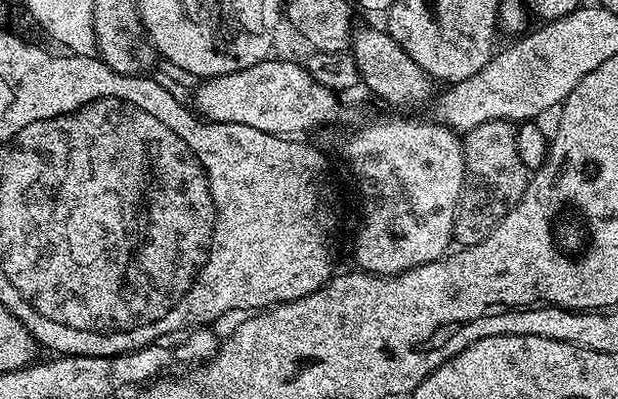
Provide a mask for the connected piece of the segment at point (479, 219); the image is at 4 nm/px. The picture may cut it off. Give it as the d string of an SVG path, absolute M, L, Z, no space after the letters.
M492 120L464 133L465 182L464 193L454 218L453 239L458 245L477 244L523 198L529 185L531 169L523 166L515 147L516 127L507 120Z

